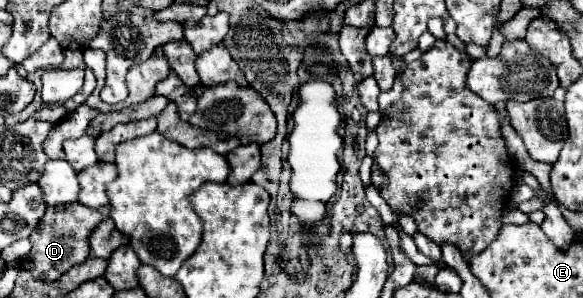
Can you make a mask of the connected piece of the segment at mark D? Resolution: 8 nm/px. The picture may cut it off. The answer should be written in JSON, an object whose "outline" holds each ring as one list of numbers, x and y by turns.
{"outline":[[75,202,75,204,69,204,69,206,53,206,53,208,47,208,47,212,41,218,39,226,29,236,33,248,21,260,23,268,27,268,37,280,55,282,71,266,81,264,81,262,85,262,89,258,89,252,91,252,91,248,89,248,89,234,107,216,109,216,109,206,93,210,93,208,87,208,87,206,81,206,79,202]]}

